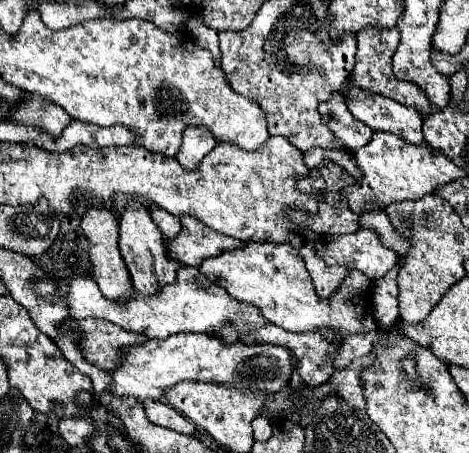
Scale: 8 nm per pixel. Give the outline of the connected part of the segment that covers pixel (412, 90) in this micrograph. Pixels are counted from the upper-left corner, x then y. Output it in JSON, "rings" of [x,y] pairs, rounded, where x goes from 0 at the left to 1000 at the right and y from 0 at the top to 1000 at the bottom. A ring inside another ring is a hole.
{"rings":[[[774,66],[761,75],[761,141],[748,159],[748,190],[761,190],[765,199],[787,199],[800,208],[812,208],[821,216],[834,216],[859,234],[872,238],[889,238],[898,247],[906,247],[910,238],[919,238],[919,225],[910,216],[910,208],[881,181],[864,181],[851,177],[838,155],[834,155],[834,128],[846,110],[851,97],[851,66]]]}

